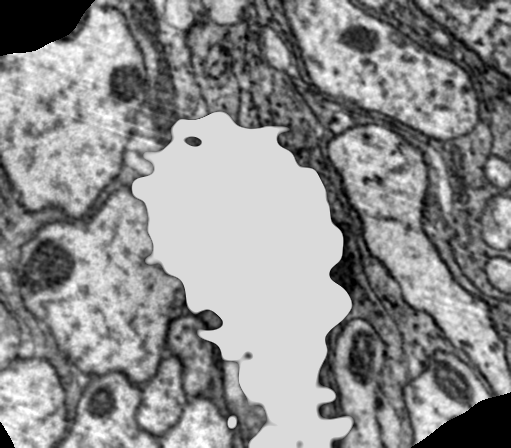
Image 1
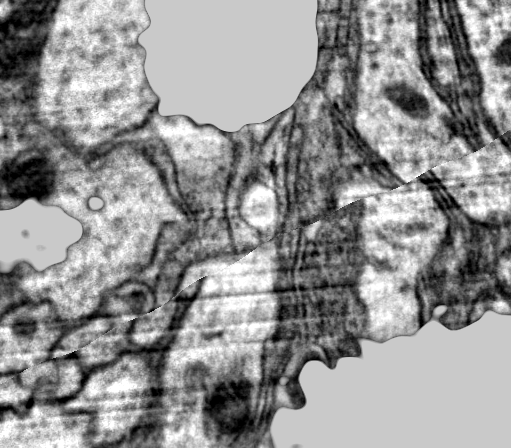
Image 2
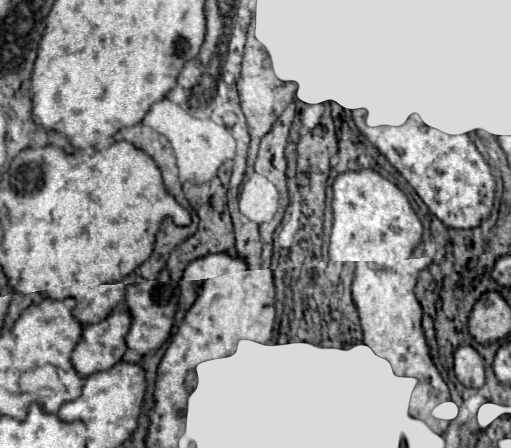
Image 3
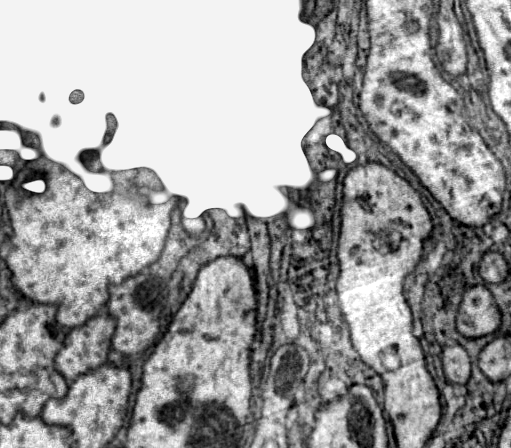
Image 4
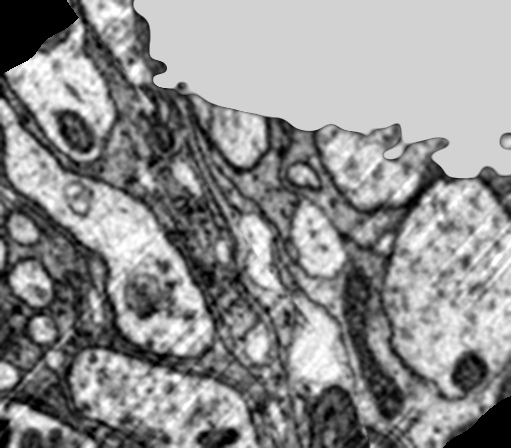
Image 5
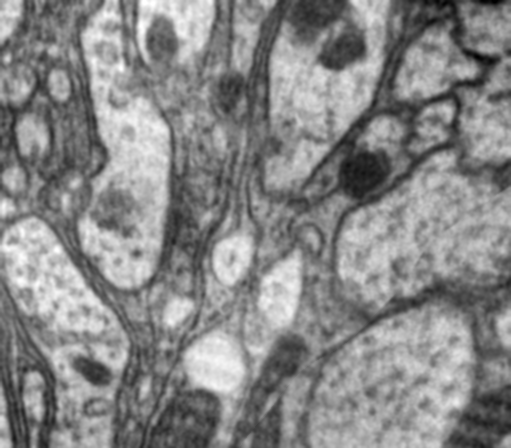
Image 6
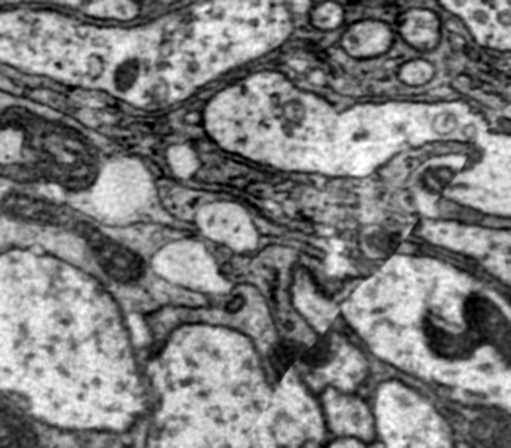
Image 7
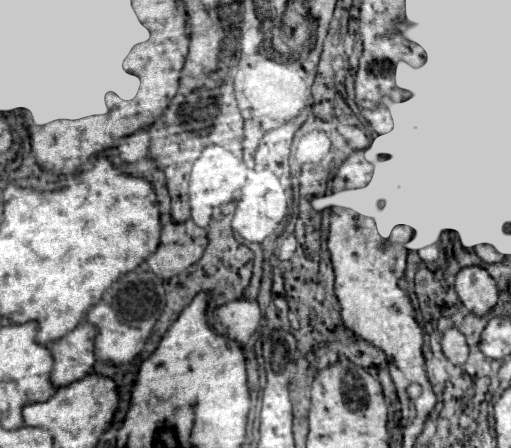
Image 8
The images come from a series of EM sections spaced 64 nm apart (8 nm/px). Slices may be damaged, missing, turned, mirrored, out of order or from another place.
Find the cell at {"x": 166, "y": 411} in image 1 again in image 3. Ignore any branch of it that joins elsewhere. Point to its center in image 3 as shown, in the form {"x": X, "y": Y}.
{"x": 100, "y": 346}

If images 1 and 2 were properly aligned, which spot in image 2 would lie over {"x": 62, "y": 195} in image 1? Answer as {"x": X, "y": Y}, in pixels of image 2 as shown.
{"x": 81, "y": 120}

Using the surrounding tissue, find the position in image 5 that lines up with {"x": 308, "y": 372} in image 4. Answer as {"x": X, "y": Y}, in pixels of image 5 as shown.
{"x": 140, "y": 139}

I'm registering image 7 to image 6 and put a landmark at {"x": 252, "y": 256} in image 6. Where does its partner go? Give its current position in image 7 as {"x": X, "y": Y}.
{"x": 223, "y": 241}

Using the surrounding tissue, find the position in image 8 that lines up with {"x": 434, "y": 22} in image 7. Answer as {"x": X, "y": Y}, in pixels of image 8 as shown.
{"x": 508, "y": 357}

